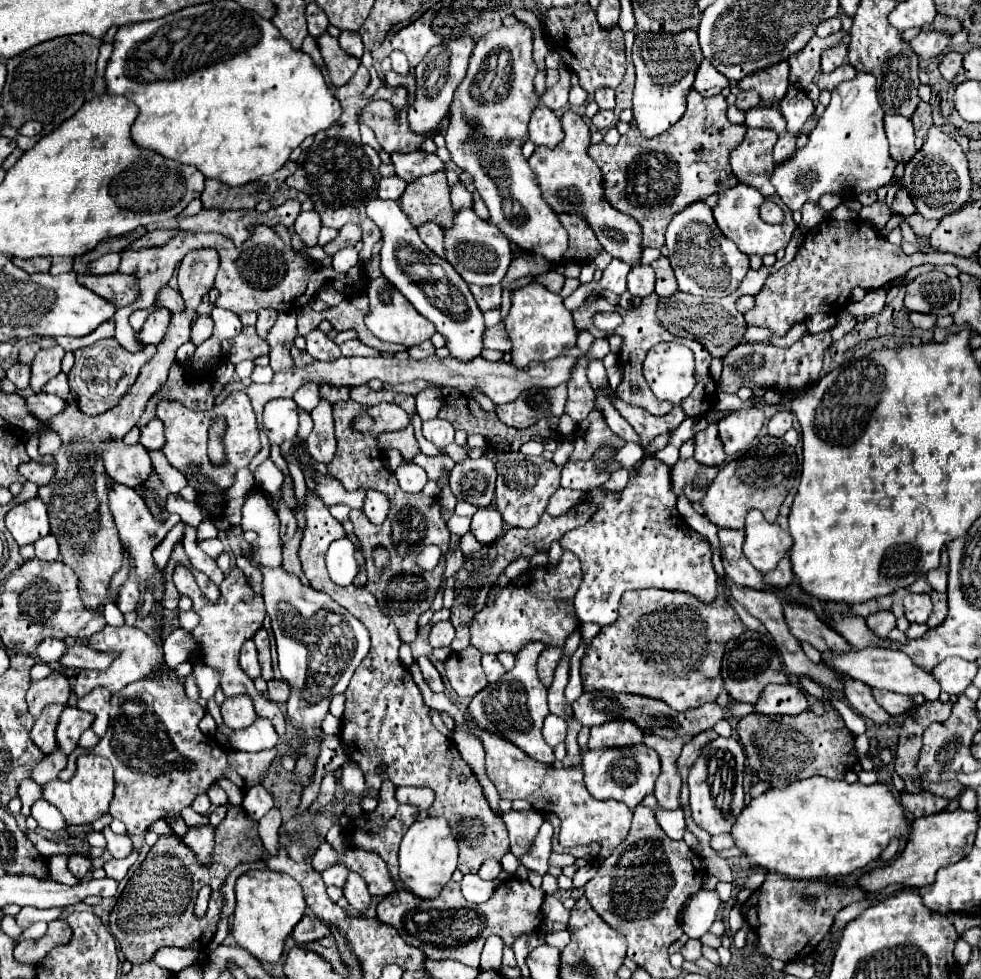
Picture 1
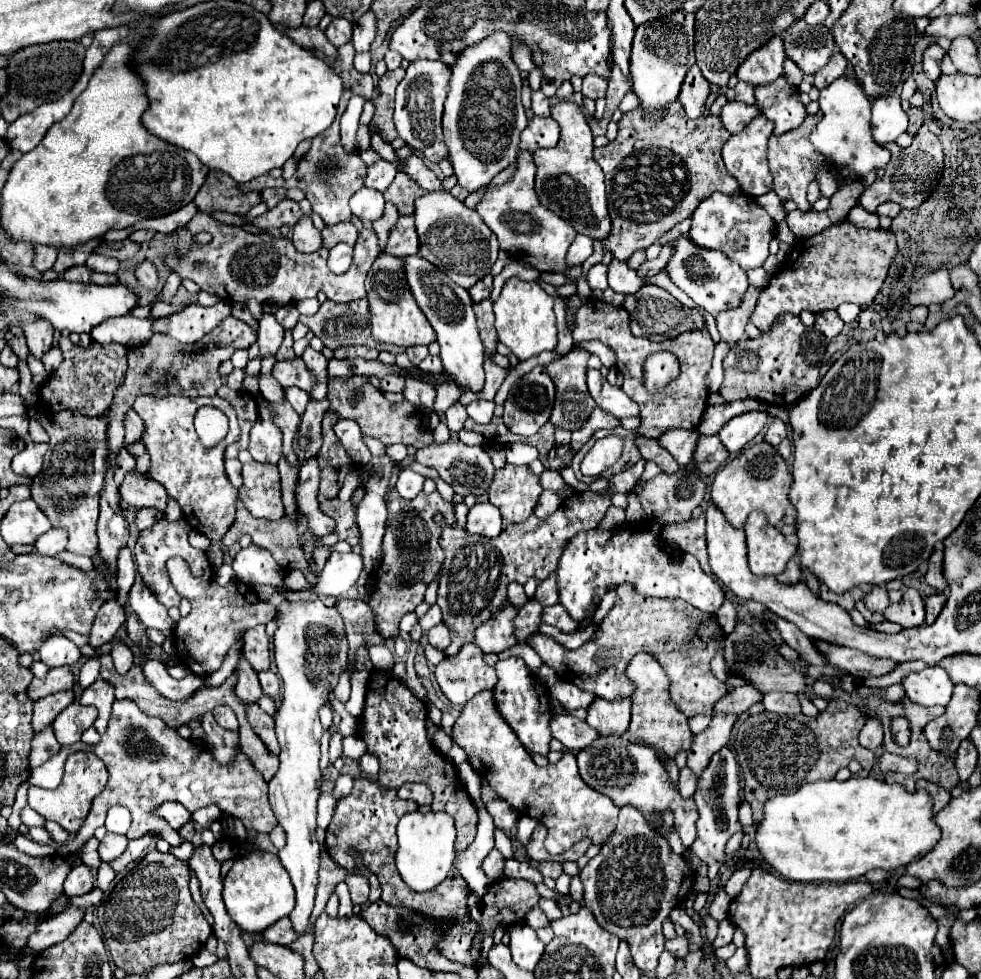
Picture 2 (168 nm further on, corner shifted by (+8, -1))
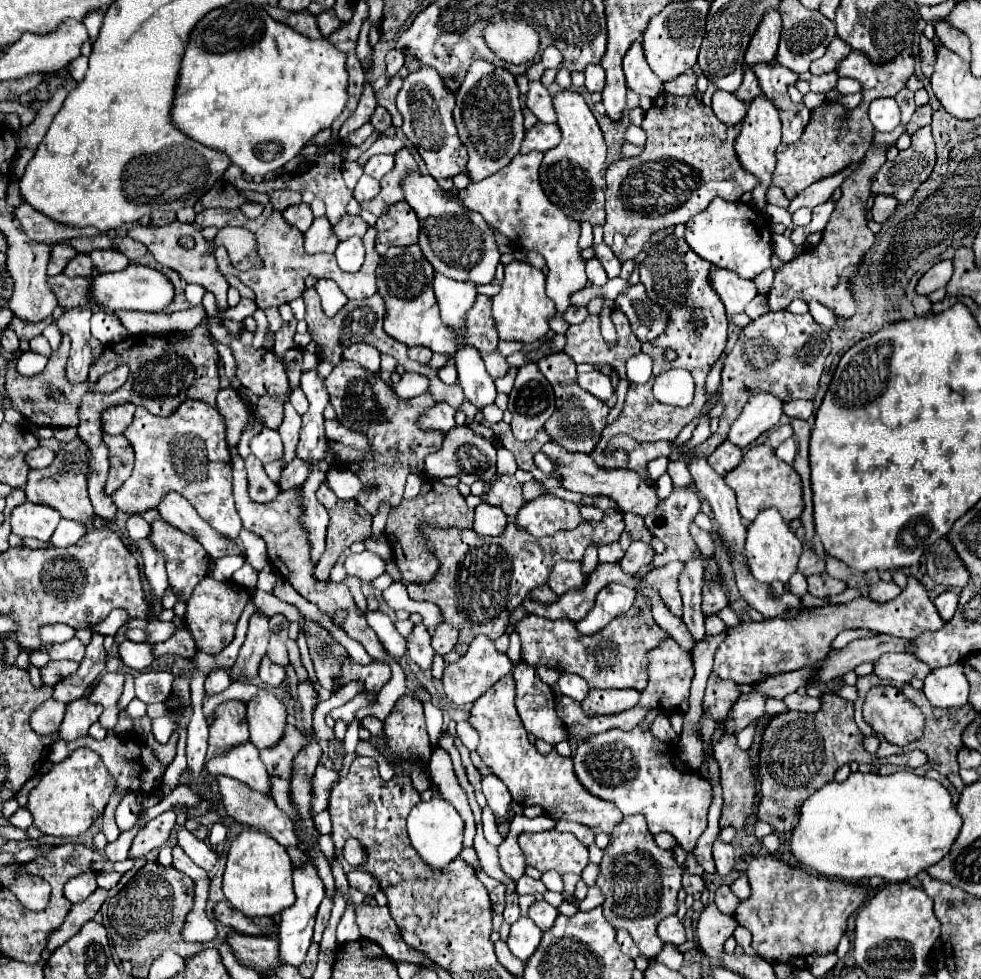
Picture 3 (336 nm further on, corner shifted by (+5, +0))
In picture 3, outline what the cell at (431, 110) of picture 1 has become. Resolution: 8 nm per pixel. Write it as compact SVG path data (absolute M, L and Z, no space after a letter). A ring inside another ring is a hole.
M419 69L403 79L403 89L397 95L397 109L403 115L401 129L419 151L429 175L435 179L467 173L467 149L463 147L453 123L453 107L455 97L443 89L435 69Z

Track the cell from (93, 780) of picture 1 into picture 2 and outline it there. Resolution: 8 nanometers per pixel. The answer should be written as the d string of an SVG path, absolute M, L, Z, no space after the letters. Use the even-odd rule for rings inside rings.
M92 752L70 754L66 760L66 772L64 772L64 780L60 782L60 786L56 790L30 786L28 806L36 810L38 814L42 814L46 820L58 822L68 832L76 832L90 812L92 800L104 790L106 778L108 778L108 772L106 772L104 762L100 762L100 758L96 758Z

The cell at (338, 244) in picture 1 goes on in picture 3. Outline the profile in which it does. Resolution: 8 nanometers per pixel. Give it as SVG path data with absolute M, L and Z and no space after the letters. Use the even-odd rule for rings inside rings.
M345 213L343 217L341 217L341 221L335 225L335 233L337 233L337 237L343 241L343 239L349 239L349 237L353 237L353 235L357 235L357 237L363 237L365 233L367 233L367 229L369 229L369 225L359 217L359 215L349 215L349 213Z

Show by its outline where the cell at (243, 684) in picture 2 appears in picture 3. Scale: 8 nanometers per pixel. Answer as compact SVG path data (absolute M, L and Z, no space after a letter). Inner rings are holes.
M261 691L247 703L247 719L251 729L251 743L257 749L275 747L287 725L287 709L271 691Z

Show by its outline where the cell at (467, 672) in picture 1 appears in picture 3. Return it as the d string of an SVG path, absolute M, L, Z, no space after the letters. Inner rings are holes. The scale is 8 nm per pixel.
M477 635L475 641L469 645L469 651L463 655L463 659L459 659L455 665L445 665L443 689L455 705L473 705L491 685L495 685L509 671L513 671L509 657L505 653L499 653L489 637Z

